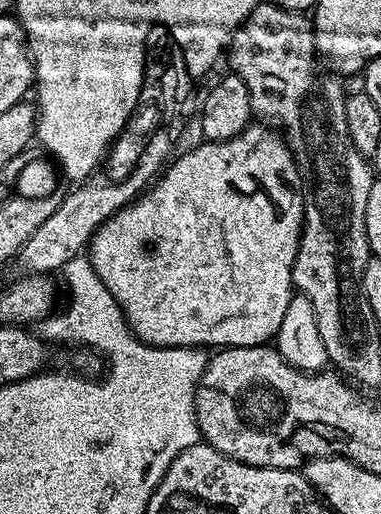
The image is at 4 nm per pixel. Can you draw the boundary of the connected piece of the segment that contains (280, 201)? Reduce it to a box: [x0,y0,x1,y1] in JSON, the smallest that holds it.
[89,124,305,348]

